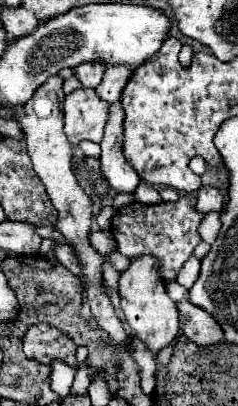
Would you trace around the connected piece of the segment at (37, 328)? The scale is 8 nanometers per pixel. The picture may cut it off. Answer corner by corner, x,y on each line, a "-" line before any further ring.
46,323
34,325
24,335
24,355
28,359
36,359
38,363
48,363
52,357
62,359
70,367
78,367
76,363
76,345
66,339
56,327

